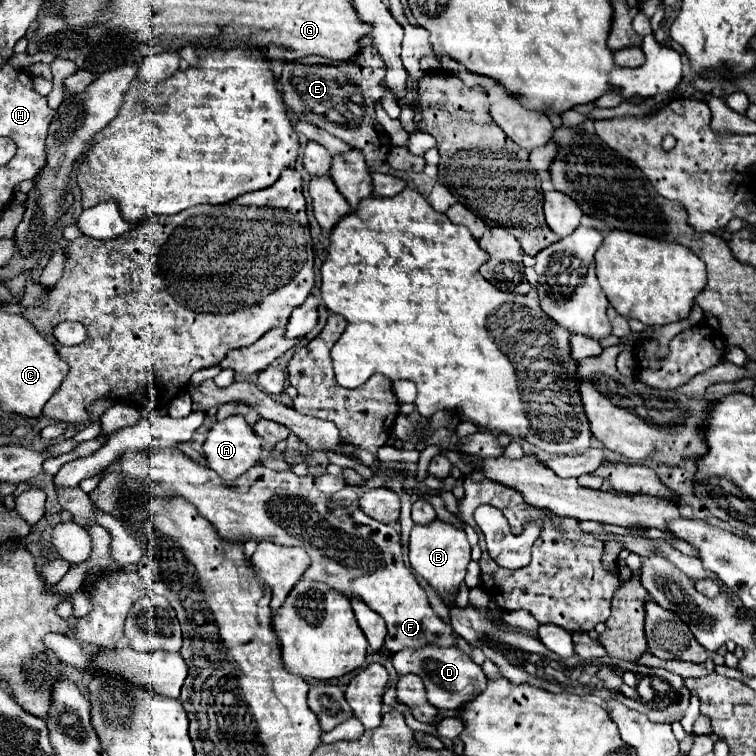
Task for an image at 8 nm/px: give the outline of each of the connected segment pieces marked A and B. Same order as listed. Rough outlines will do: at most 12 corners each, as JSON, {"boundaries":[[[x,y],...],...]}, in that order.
{"boundaries":[[[244,416],[216,422],[206,462],[236,482],[262,460],[262,444]],[[414,524],[410,566],[452,606],[470,562],[464,530]]]}

